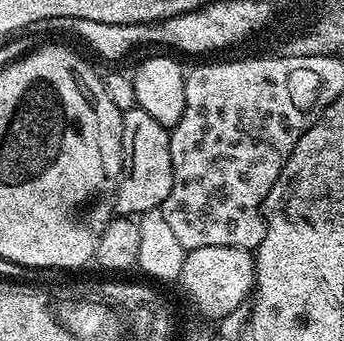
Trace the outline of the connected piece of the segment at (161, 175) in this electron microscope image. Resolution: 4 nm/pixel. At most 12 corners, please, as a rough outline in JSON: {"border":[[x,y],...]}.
{"border":[[149,111],[123,115],[116,214],[160,208],[173,188],[171,134]]}

